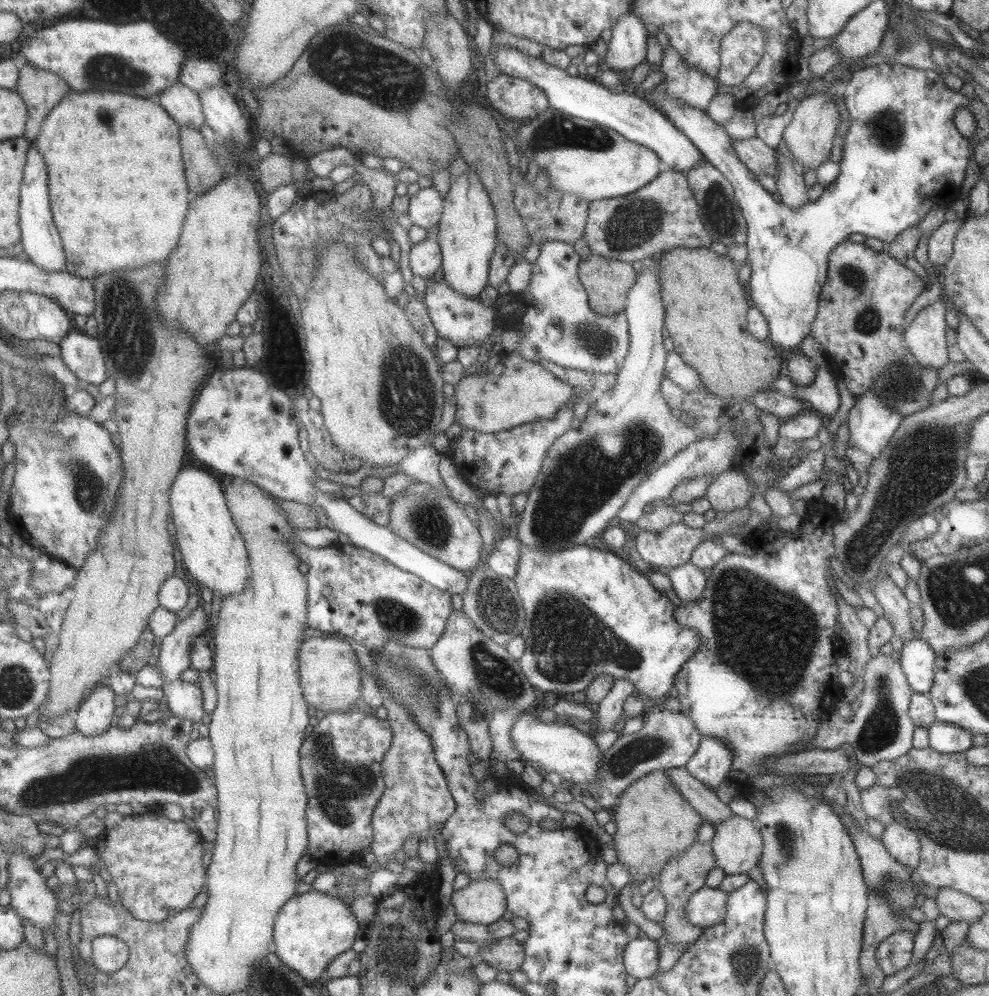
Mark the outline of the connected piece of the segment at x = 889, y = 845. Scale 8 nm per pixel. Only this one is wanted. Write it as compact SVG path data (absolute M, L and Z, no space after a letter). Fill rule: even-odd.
M891 821L884 826L884 831L880 836L887 854L893 856L899 864L910 866L915 872L919 864L920 850L917 833L905 822Z

